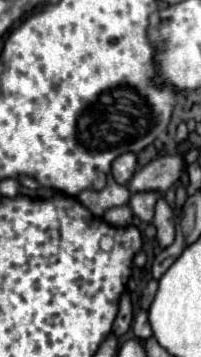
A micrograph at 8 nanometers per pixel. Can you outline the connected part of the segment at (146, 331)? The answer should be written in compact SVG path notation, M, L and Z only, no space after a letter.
M142 309L142 311L134 317L132 331L134 331L134 335L136 335L138 339L142 339L142 341L146 341L146 339L152 335L152 331L150 331L150 327L148 327L148 311Z

